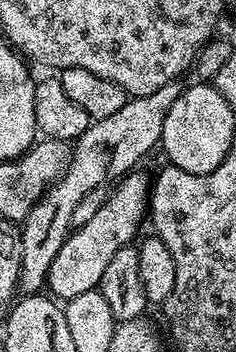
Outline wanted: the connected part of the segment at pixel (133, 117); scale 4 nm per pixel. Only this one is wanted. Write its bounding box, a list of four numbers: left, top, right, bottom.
[19,81,182,296]

